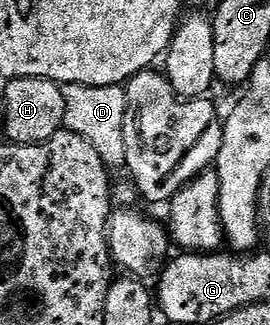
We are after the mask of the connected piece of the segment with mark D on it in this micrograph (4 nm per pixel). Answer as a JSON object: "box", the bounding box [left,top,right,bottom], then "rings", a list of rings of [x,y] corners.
{"box":[62,84,127,170],"rings":[[[80,84],[62,85],[63,97],[67,100],[67,113],[63,119],[66,131],[81,134],[89,146],[101,154],[101,162],[105,162],[108,170],[126,169],[125,162],[125,110],[127,109],[126,87],[113,86],[81,86]]]}

